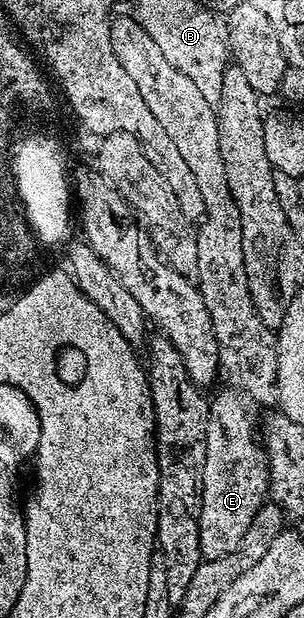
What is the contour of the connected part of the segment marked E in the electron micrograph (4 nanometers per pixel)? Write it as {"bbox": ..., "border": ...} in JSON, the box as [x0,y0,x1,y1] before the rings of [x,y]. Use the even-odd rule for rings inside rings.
{"bbox":[110,16,278,561],"border":[[[133,16],[113,18],[110,21],[110,38],[112,51],[116,59],[124,66],[124,71],[136,83],[140,95],[144,95],[144,103],[148,103],[148,111],[156,115],[160,127],[168,131],[168,139],[176,143],[176,151],[180,151],[184,163],[188,163],[188,171],[192,171],[192,179],[196,179],[196,187],[200,187],[200,195],[204,197],[206,212],[204,220],[197,226],[196,236],[198,246],[198,271],[196,284],[208,311],[208,319],[218,344],[218,371],[222,390],[209,402],[210,418],[206,432],[206,450],[204,451],[204,471],[202,472],[202,506],[200,507],[200,547],[203,558],[208,561],[224,559],[224,555],[232,555],[240,547],[240,539],[248,531],[252,519],[256,519],[256,511],[267,500],[270,487],[270,473],[266,467],[266,450],[262,448],[261,440],[256,439],[260,429],[260,414],[276,401],[278,388],[278,339],[275,330],[269,329],[256,315],[252,295],[248,291],[248,275],[244,275],[244,243],[242,228],[238,225],[236,203],[228,187],[228,175],[224,171],[224,162],[220,155],[220,139],[218,138],[218,115],[215,106],[200,95],[200,90],[188,75],[180,75],[164,55],[160,55],[160,47],[152,43],[148,31],[138,25]]]}

